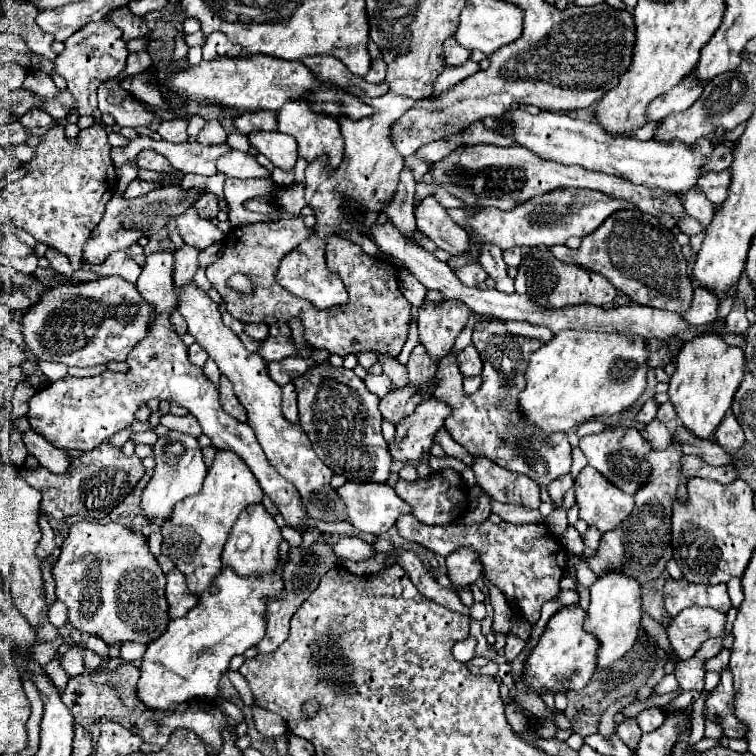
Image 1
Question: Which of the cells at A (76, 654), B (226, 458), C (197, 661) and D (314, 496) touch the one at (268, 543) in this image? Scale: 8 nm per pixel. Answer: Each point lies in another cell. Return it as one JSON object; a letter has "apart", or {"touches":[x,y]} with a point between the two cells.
{"A":"apart","B":{"touches":[232,529]},"C":{"touches":[250,575]},"D":"apart"}

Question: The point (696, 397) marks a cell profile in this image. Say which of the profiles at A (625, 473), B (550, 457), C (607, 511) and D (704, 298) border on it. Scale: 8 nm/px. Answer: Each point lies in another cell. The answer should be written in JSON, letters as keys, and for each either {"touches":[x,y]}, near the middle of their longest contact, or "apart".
{"A":"apart","B":"apart","C":"apart","D":{"touches":[712,323]}}

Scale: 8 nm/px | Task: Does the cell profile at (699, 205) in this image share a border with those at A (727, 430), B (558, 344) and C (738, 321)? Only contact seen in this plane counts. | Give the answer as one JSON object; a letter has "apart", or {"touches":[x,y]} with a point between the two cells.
{"A":"apart","B":"apart","C":"apart"}

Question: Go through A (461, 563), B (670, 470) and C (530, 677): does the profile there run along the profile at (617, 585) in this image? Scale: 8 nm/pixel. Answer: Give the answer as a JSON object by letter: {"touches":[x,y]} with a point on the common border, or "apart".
{"A":"apart","B":{"touches":[622,572]},"C":{"touches":[594,636]}}

